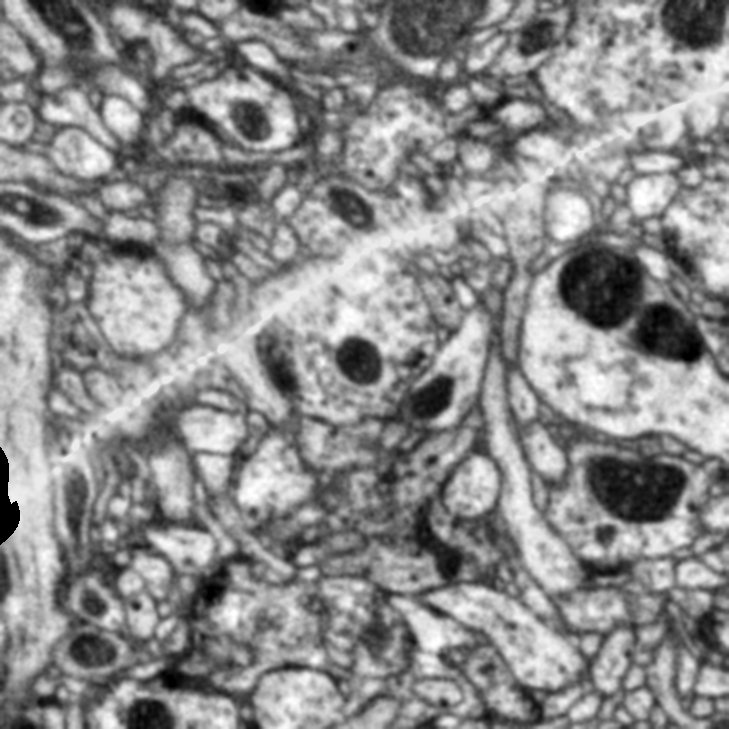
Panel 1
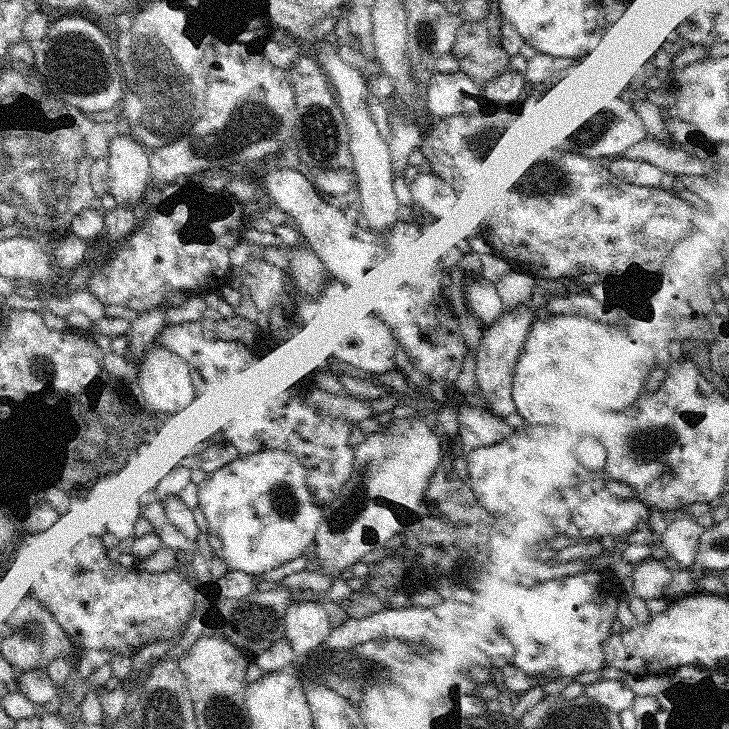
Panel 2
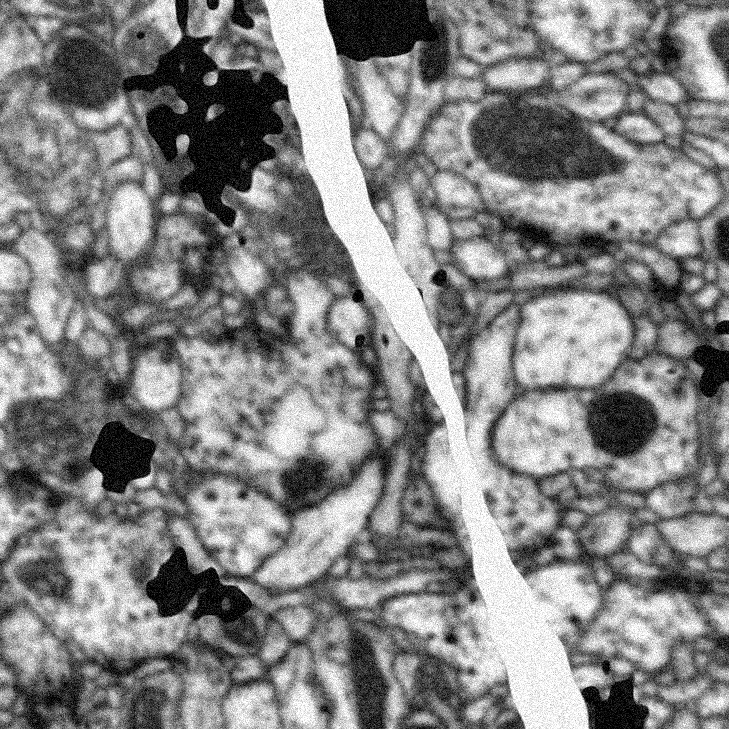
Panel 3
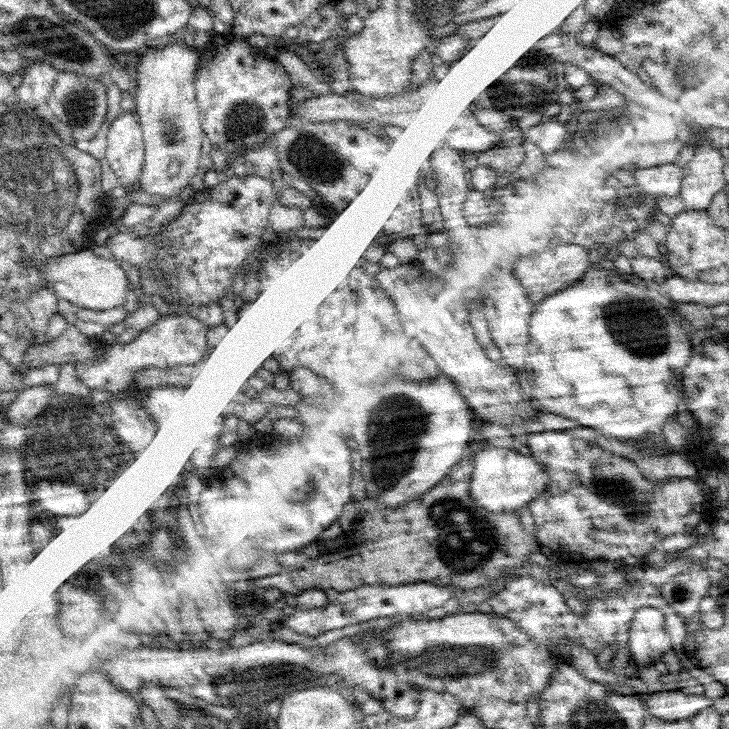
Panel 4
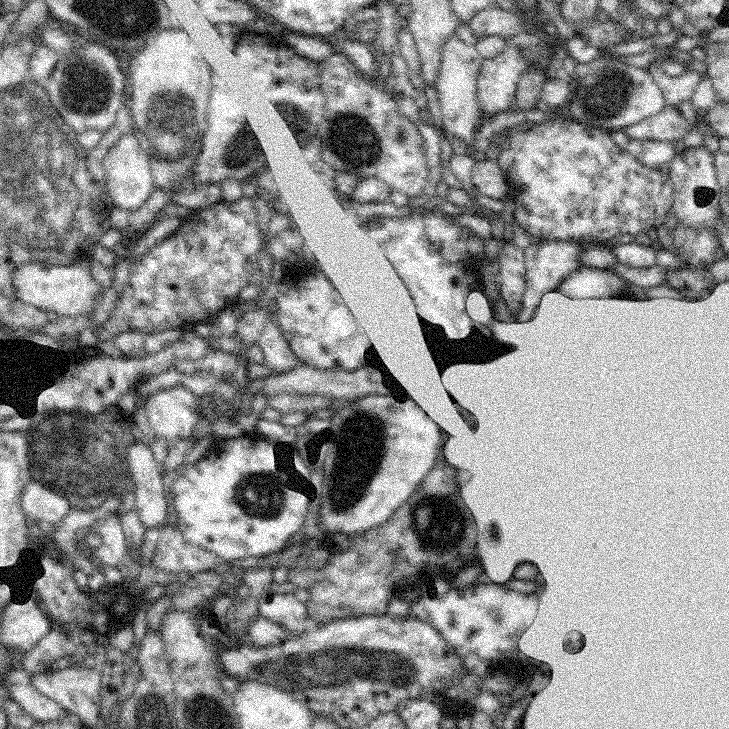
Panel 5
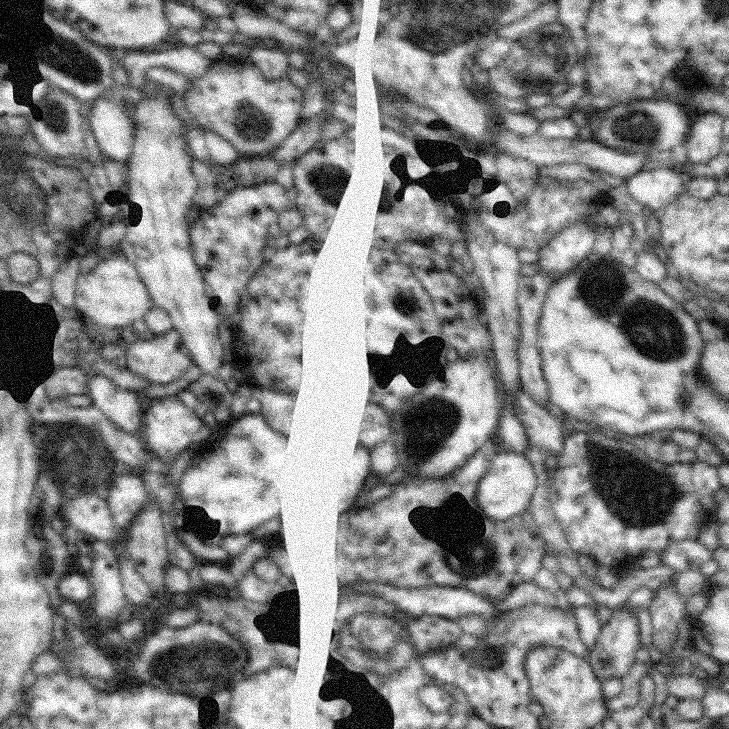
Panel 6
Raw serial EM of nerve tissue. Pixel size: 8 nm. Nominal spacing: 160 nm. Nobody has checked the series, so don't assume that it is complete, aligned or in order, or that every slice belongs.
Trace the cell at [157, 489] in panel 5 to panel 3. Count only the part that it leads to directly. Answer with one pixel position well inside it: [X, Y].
[182, 533]

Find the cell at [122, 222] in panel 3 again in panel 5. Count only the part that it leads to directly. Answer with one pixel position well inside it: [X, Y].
[129, 181]

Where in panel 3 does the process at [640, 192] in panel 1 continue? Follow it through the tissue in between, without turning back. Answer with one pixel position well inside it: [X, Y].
[640, 128]

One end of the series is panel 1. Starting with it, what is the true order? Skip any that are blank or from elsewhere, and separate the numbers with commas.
1, 6, 4, 5, 2, 3

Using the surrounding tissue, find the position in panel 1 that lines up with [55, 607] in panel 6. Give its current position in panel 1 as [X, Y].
[89, 603]

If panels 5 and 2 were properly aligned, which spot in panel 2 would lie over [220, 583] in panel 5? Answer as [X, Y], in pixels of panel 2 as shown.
[236, 582]

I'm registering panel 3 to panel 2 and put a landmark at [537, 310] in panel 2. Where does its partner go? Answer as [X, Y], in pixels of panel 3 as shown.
[549, 283]

